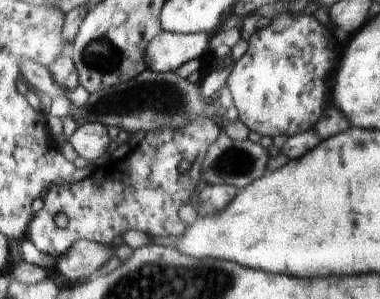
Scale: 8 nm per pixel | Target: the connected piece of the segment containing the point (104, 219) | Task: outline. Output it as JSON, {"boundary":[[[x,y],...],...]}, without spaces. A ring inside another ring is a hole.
{"boundary":[[[197,117],[183,128],[155,128],[147,132],[127,157],[97,163],[81,182],[49,186],[42,196],[43,208],[33,215],[27,238],[41,252],[60,257],[77,240],[116,246],[128,230],[144,232],[151,238],[182,235],[187,226],[179,218],[179,208],[191,203],[199,191],[205,155],[219,133],[220,128],[213,120]],[[181,162],[187,162],[191,168],[181,172]],[[59,213],[69,219],[65,228],[55,225],[54,218]]]}

